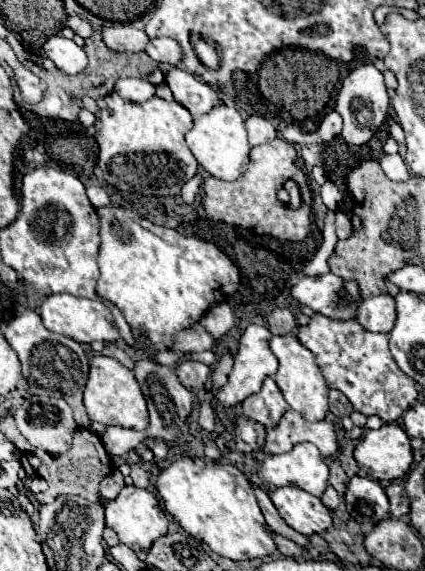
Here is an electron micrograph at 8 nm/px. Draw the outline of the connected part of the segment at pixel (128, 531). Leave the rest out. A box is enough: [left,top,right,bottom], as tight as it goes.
[104,486,170,552]

